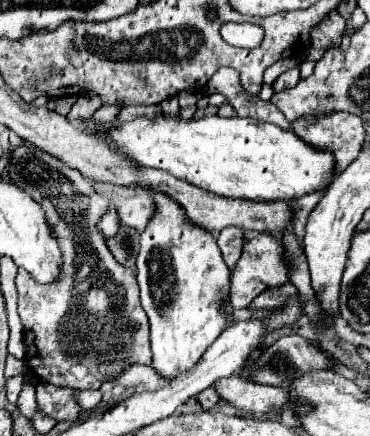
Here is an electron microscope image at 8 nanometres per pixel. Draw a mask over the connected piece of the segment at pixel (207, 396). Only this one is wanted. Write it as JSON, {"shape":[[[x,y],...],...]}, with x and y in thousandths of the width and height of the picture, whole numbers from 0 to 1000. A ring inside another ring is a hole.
{"shape":[[[554,892],[549,901],[538,901],[532,920],[538,920],[543,938],[549,938],[549,943],[559,943],[559,938],[570,938],[570,933],[592,920],[592,906],[581,901],[581,892]]]}

